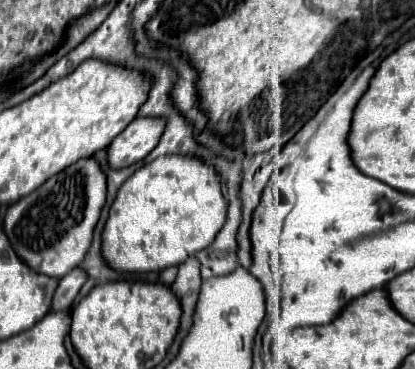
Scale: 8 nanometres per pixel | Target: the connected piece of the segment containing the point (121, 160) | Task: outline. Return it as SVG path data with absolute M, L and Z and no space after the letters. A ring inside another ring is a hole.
M136 118L110 142L106 154L108 166L118 170L140 162L158 144L162 132L164 122L158 122L158 118Z

